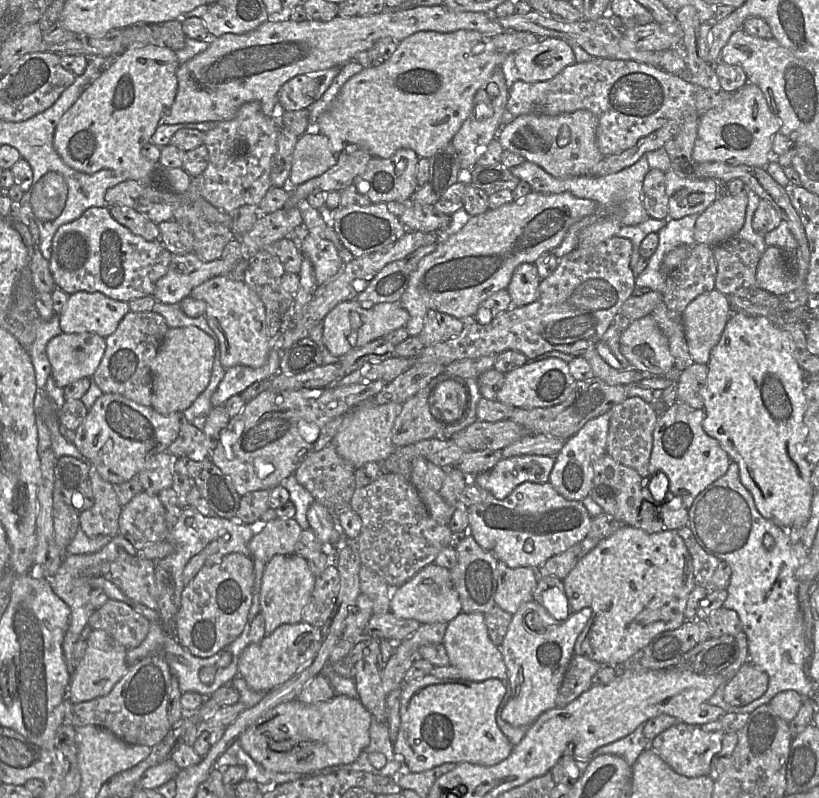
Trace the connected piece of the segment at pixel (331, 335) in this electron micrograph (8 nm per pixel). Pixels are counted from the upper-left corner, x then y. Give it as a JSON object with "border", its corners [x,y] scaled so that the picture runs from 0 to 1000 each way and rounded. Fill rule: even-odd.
{"border":[[[424,376],[410,382],[394,400],[393,426],[405,446],[418,447],[425,441],[468,424],[473,417],[496,410],[501,395],[488,378],[466,378],[452,386],[441,385],[432,376]]]}

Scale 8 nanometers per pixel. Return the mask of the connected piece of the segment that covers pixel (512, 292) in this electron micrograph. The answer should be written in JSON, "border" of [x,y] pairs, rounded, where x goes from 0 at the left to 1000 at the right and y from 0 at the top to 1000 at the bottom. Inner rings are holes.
{"border":[[[639,330],[630,335],[619,360],[625,383],[634,385],[652,378],[657,372],[661,348],[652,330]]]}

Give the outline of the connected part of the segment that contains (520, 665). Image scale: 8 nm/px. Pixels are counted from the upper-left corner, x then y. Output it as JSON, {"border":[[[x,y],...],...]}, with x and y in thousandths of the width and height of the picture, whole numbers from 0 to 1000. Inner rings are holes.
{"border":[[[654,753],[641,754],[635,758],[625,773],[619,793],[613,807],[609,810],[613,818],[617,835],[620,841],[620,852],[624,872],[612,891],[612,900],[626,911],[648,910],[654,901],[665,891],[679,886],[679,876],[683,863],[686,858],[689,846],[701,822],[701,810],[703,802],[723,771],[723,763],[712,762],[706,767],[696,768],[689,777],[675,777],[678,781],[672,782],[668,778],[668,769],[664,762]],[[654,767],[664,781],[662,791],[648,789],[642,779],[641,772],[645,768]]]}

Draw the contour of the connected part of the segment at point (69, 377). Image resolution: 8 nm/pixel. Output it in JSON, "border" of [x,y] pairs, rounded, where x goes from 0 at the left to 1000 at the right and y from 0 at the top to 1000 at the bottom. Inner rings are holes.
{"border":[[[78,417],[56,434],[62,472],[72,486],[101,475],[112,475],[129,439],[128,424],[114,417]]]}

